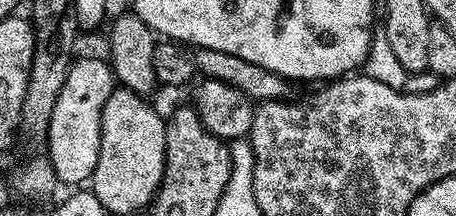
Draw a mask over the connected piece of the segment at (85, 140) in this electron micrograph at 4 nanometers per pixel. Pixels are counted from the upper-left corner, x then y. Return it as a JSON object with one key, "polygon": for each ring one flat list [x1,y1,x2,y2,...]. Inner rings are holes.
{"polygon":[[76,58,69,65,68,75,64,83,70,90,88,92,88,104,86,104,86,116,78,116,78,110,82,104,78,104,78,98,72,98,70,110,64,120,49,122,46,142,48,153,46,159,53,166,57,183,64,182,68,188,76,188,87,183,91,179,94,168,98,164,98,152,100,151,100,129,102,128,102,114,106,108,106,102,110,100,114,89,114,75,111,65,105,59,90,60,89,58]]}

